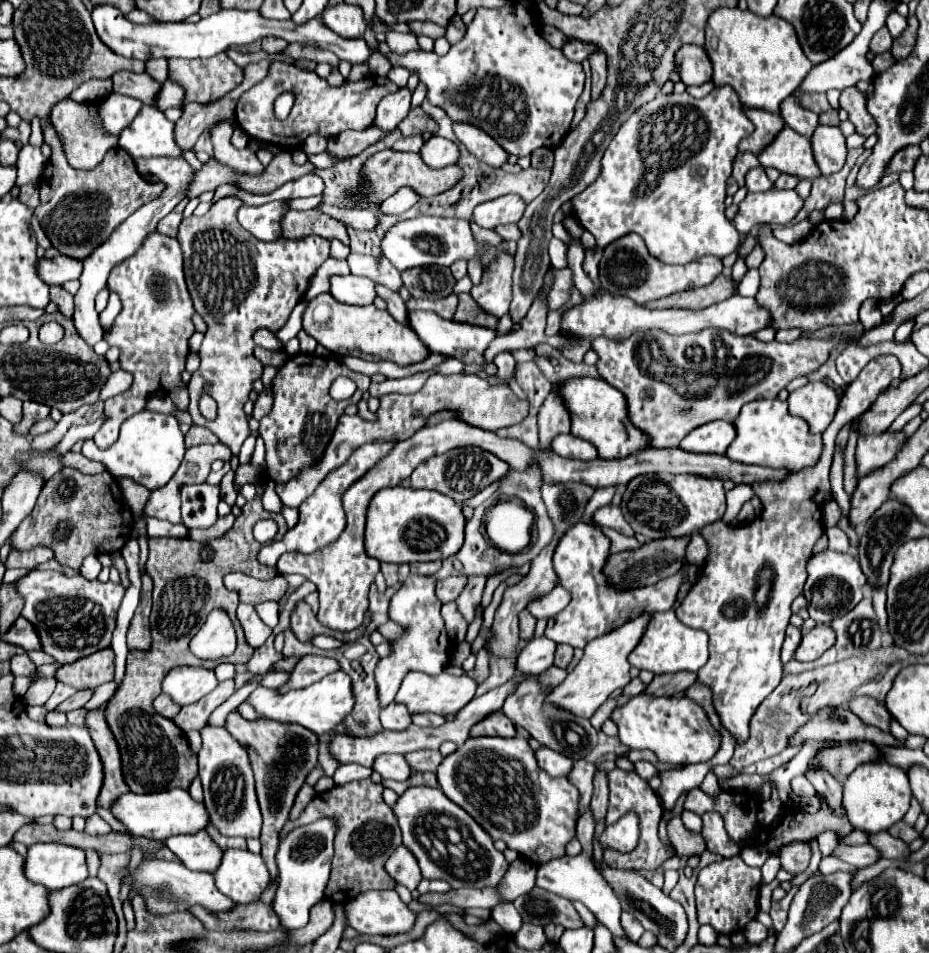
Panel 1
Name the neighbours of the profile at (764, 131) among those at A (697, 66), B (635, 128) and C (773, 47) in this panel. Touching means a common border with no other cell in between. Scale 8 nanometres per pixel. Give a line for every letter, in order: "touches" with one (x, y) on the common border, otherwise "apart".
A: apart
B: touches (751, 132)
C: touches (763, 109)

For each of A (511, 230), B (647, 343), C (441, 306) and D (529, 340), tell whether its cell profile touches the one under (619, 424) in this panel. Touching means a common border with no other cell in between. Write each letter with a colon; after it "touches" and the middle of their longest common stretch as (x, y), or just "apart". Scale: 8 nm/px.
A: apart
B: touches (627, 409)
C: apart
D: apart

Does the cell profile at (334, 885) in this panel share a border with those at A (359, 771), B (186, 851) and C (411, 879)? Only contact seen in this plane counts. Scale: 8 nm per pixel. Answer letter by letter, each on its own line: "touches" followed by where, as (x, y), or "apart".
A: touches (352, 781)
B: apart
C: touches (387, 860)

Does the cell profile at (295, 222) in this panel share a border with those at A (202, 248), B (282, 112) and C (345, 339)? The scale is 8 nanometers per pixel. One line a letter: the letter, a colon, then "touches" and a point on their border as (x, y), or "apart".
A: touches (307, 235)
B: apart
C: apart

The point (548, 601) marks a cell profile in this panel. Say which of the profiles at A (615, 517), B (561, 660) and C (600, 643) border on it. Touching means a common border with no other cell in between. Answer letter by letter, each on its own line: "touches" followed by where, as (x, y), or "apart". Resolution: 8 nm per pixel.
A: apart
B: apart
C: apart

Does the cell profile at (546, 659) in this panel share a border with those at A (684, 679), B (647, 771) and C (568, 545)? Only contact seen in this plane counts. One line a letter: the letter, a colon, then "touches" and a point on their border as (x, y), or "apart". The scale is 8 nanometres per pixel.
A: apart
B: apart
C: touches (550, 639)

